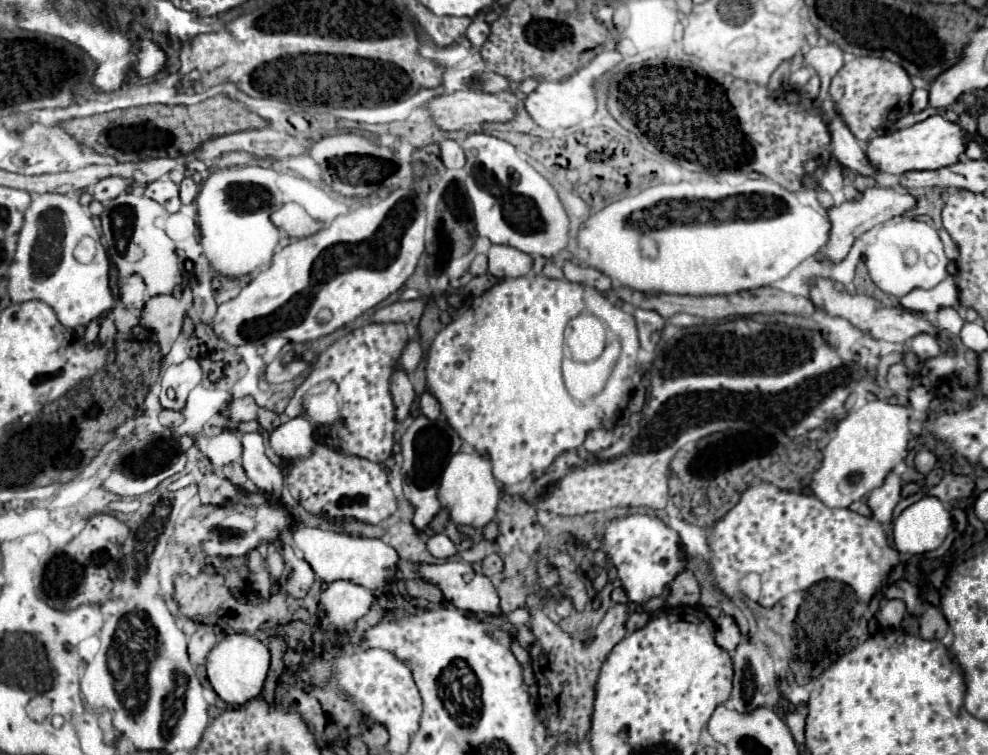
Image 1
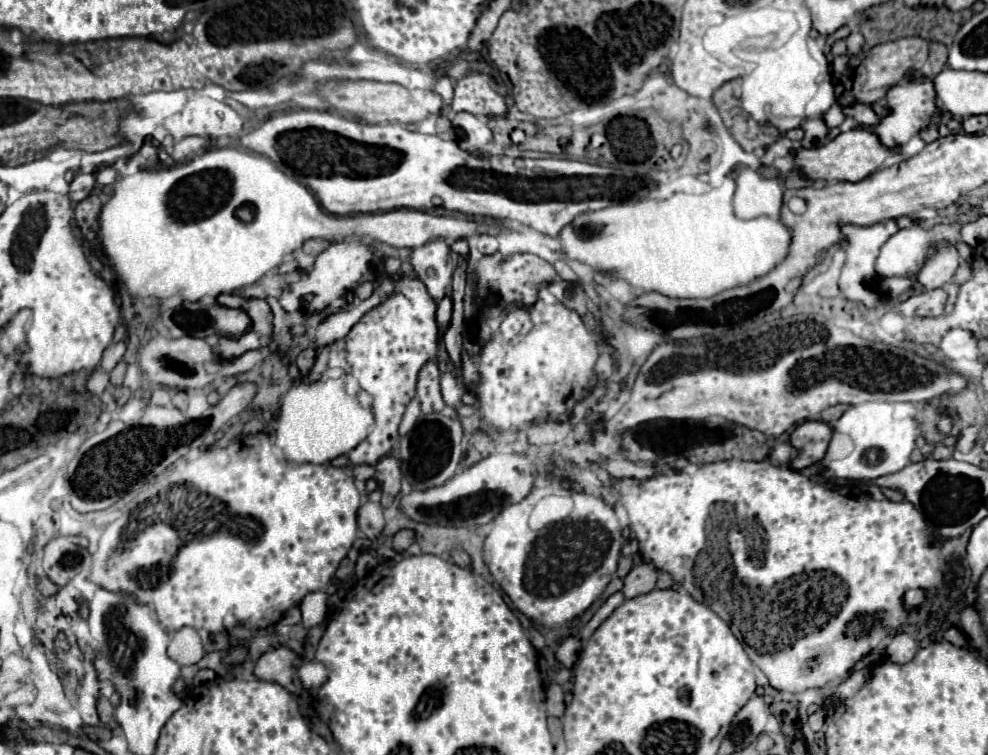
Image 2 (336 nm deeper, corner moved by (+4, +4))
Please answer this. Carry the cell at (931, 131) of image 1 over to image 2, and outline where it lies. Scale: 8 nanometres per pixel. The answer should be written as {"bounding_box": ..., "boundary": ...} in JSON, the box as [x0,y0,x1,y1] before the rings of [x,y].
{"bounding_box":[790,130,894,182],"boundary":[[[848,130],[842,132],[840,136],[836,136],[834,140],[830,140],[826,146],[820,148],[792,148],[790,156],[792,162],[796,164],[796,170],[802,178],[806,180],[848,180],[848,182],[860,182],[864,180],[870,172],[874,172],[886,158],[888,154],[894,150],[888,150],[880,144],[880,140],[876,138],[876,134],[868,132],[868,130]]]}

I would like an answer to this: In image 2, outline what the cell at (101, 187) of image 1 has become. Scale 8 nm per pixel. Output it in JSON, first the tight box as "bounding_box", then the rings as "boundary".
{"bounding_box":[70,174,96,202],"boundary":[[[78,174],[70,182],[70,198],[74,202],[82,202],[86,196],[90,196],[96,190],[96,180],[94,174]]]}

